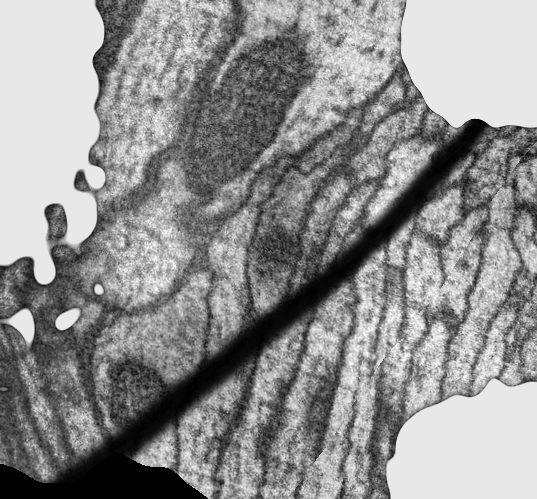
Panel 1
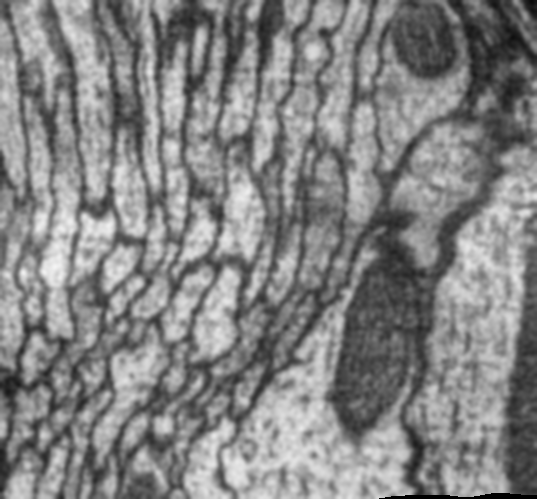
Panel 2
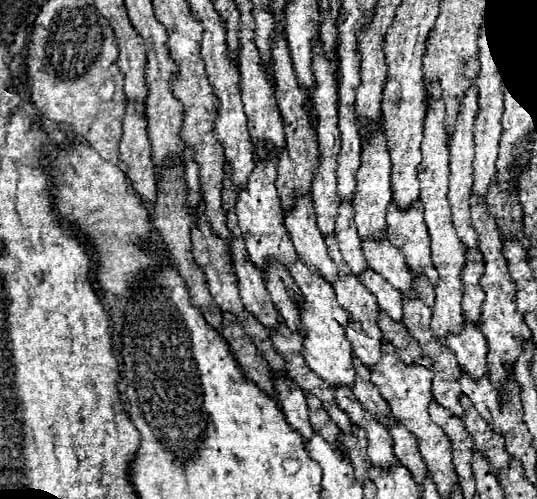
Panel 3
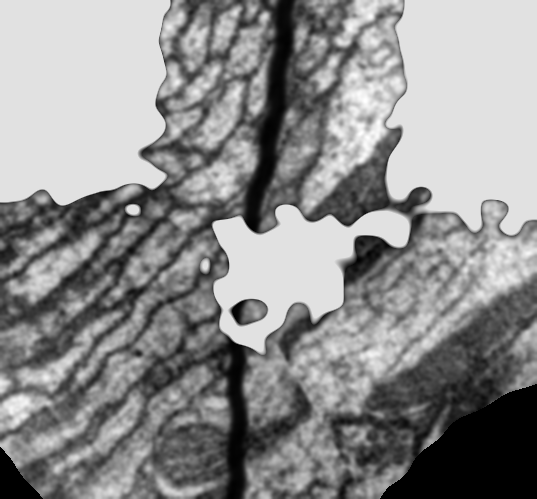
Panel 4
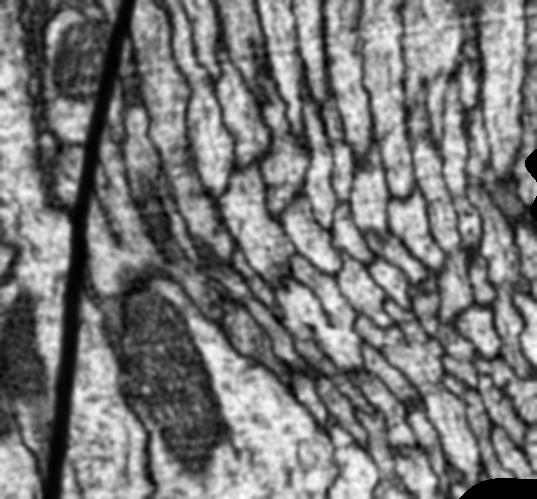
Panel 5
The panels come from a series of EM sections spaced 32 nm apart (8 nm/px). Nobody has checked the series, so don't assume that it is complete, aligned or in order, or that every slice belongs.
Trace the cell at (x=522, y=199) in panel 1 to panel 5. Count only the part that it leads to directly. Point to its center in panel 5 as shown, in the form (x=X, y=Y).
(x=478, y=324)

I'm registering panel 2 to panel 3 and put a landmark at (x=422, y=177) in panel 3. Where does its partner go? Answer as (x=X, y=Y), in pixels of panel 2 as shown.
(x=78, y=187)

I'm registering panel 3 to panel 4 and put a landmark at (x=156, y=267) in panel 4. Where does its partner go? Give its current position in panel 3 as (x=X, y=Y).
(x=250, y=116)

